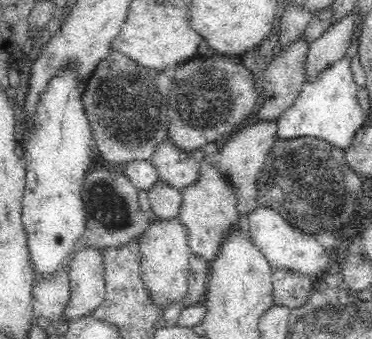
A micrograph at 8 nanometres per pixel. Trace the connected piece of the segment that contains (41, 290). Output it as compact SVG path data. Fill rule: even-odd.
M60 268L53 276L45 276L45 274L37 274L36 281L33 285L32 306L37 317L50 319L53 323L61 317L67 301L69 301L70 278L68 271Z

